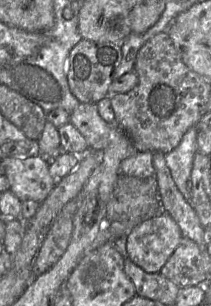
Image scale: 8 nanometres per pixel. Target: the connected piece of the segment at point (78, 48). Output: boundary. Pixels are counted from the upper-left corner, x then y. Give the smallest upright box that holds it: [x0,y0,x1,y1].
[67,38,122,103]

